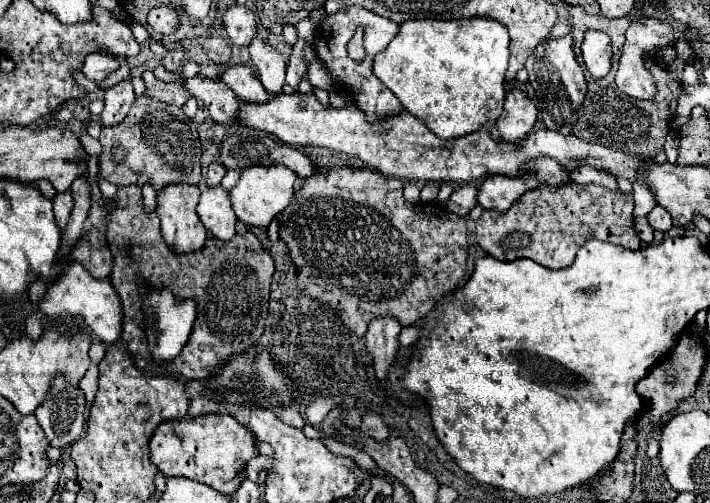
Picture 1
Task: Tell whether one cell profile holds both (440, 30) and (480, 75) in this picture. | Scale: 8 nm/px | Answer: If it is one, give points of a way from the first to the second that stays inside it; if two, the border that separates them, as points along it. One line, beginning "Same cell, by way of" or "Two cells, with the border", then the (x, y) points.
Same cell, by way of (450, 32), (454, 56), (484, 71)

